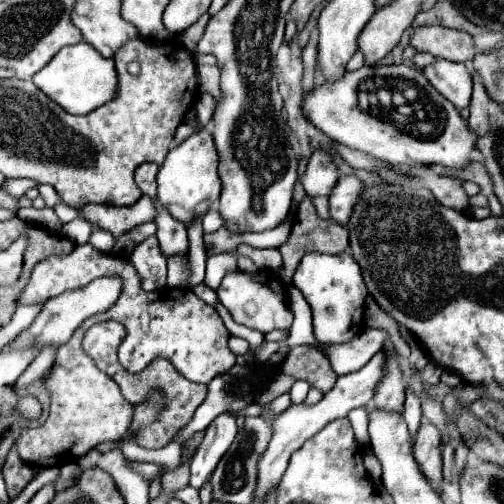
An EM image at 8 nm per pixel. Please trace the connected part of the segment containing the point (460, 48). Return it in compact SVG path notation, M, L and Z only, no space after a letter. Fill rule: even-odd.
M440 25L414 27L410 33L410 45L418 51L434 55L436 59L448 59L456 63L466 63L474 57L474 45L468 33Z

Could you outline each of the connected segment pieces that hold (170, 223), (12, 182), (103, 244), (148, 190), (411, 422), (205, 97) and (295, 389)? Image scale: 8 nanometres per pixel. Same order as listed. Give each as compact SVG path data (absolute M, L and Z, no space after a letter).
M160 203L156 205L156 237L160 241L160 249L166 257L170 255L184 255L188 251L188 237L186 237L186 227L174 219L166 207Z
M6 179L2 185L4 191L10 191L16 197L22 197L32 187L38 187L38 181L34 181L34 179Z
M92 233L90 243L92 243L96 249L100 249L100 251L108 253L108 251L112 251L112 247L114 247L116 239L114 239L114 235L112 235L112 233Z
M144 163L135 171L135 182L143 194L148 197L156 197L156 173L158 165L156 163Z
M408 393L406 397L406 405L404 405L404 421L408 425L408 431L412 435L412 439L416 437L416 431L420 427L420 421L422 421L422 409L420 409L420 399L412 393Z
M202 93L198 103L196 103L196 111L198 122L202 128L212 119L212 113L214 113L214 97L208 95L208 93Z
M296 381L296 383L292 385L292 389L290 389L290 399L292 399L292 403L304 403L304 399L306 399L306 395L308 395L308 389L310 389L310 385L308 385L306 381Z

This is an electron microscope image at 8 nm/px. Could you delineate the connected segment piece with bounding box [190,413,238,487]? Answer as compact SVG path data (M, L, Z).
M222 413L208 425L202 443L190 461L190 485L192 487L202 487L208 481L218 461L230 449L236 433L238 433L236 419L230 413Z

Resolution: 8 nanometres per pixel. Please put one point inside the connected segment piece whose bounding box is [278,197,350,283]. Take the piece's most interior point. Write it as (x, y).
(309, 233)

